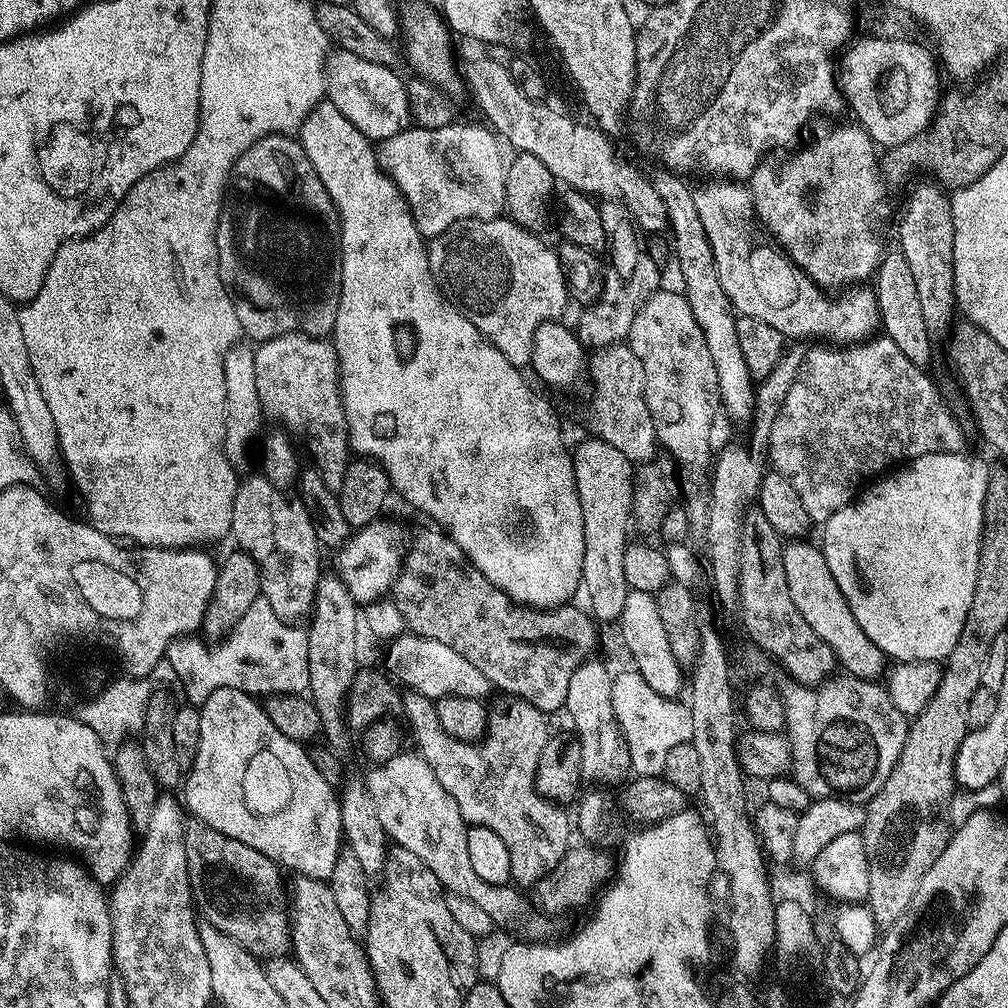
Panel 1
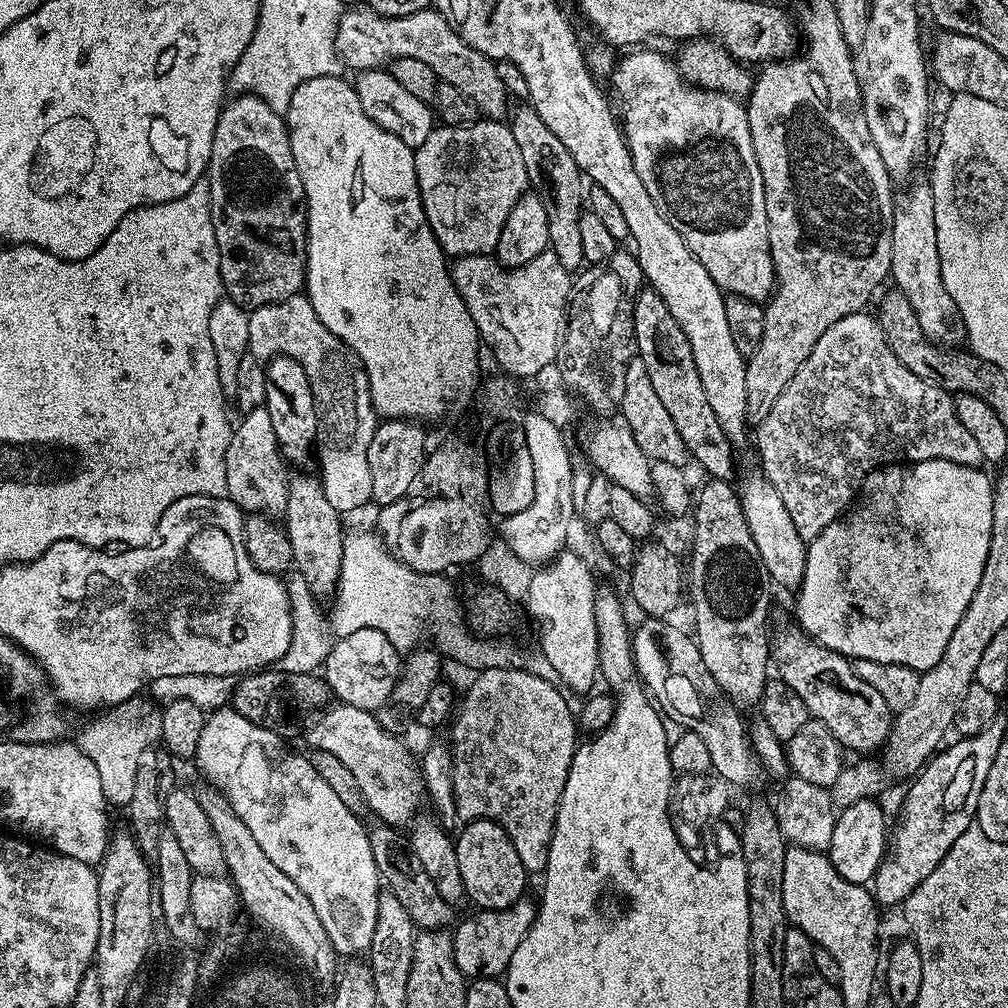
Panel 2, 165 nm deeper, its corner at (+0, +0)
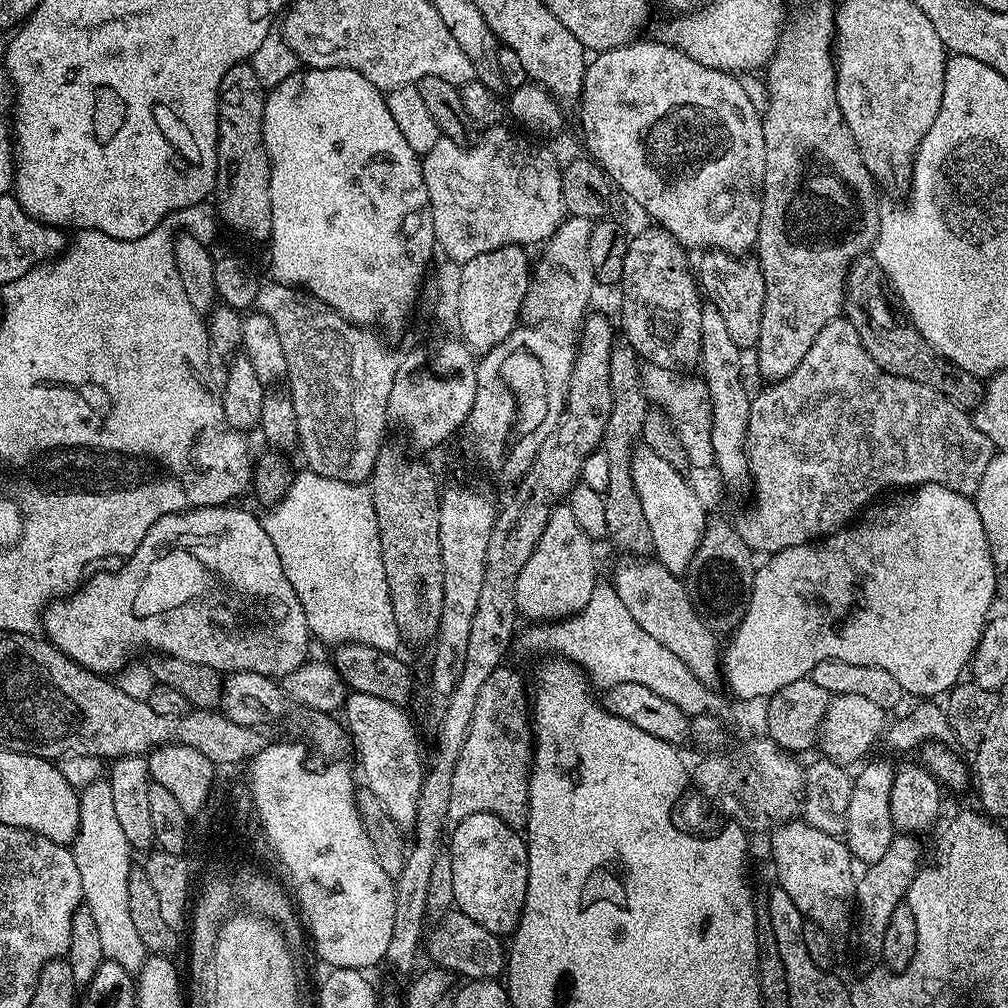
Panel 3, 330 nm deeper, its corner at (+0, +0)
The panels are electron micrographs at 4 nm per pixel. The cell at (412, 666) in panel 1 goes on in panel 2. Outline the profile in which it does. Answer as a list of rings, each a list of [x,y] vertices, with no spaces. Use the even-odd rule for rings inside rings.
[[[354,630],[354,634],[339,637],[327,649],[322,667],[322,679],[328,684],[328,691],[339,703],[358,706],[358,710],[375,713],[376,709],[390,698],[396,679],[400,676],[401,653],[378,630]]]

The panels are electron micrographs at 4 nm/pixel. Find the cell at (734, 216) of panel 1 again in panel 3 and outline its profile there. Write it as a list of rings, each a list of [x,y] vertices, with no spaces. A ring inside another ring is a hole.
[[[637,39],[631,44],[623,44],[605,52],[593,55],[584,70],[584,89],[580,92],[580,128],[584,131],[584,144],[588,147],[587,155],[595,160],[611,183],[620,188],[637,204],[644,208],[649,221],[671,234],[685,249],[719,250],[731,252],[733,256],[751,253],[756,247],[760,219],[762,218],[762,197],[764,195],[764,171],[766,170],[766,146],[764,145],[764,121],[761,113],[756,112],[756,104],[752,96],[739,84],[737,77],[731,72],[714,70],[710,66],[702,66],[702,62],[694,62],[694,58],[686,58],[678,49],[660,43],[659,39]]]

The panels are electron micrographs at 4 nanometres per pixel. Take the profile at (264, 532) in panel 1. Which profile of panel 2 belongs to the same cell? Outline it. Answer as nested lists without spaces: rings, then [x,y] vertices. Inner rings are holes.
[[[261,406],[243,413],[239,418],[240,425],[231,429],[224,446],[227,499],[240,507],[241,512],[245,514],[263,514],[269,518],[283,517],[290,472],[280,454],[278,438],[274,438],[270,414]]]

